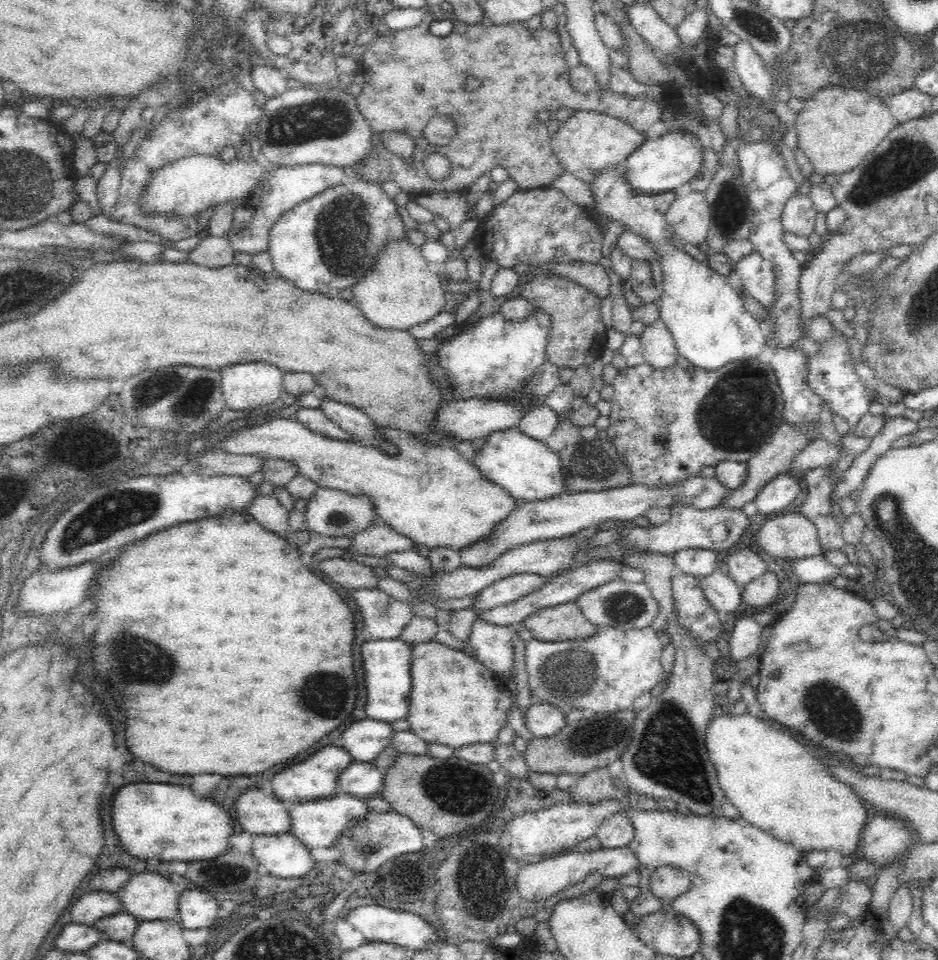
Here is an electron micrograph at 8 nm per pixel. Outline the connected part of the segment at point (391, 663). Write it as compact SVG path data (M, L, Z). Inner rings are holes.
M374 639L362 644L362 668L366 685L366 717L391 723L407 716L411 692L411 649L400 639Z

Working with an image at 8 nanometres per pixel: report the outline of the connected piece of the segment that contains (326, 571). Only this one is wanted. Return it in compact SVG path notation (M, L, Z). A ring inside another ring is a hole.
M326 558L318 561L318 570L330 581L347 589L376 588L378 576L370 567L359 564L351 558Z

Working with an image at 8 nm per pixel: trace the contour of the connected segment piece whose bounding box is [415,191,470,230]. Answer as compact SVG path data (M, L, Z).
M434 192L432 196L425 194L415 195L418 205L425 207L428 210L432 210L432 215L443 216L449 223L451 230L460 229L462 224L466 221L467 210L470 204L467 196L463 196L461 193L452 192L450 195L445 192Z

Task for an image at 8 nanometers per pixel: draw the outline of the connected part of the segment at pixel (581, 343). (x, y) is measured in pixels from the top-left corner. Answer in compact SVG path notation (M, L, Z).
M536 275L531 280L524 279L522 287L518 291L518 296L524 298L534 309L541 309L550 316L551 329L549 332L549 341L546 347L547 360L554 366L560 368L571 368L594 363L600 359L603 349L605 348L607 328L601 320L600 303L601 300L587 288L580 286L577 282L559 275Z

